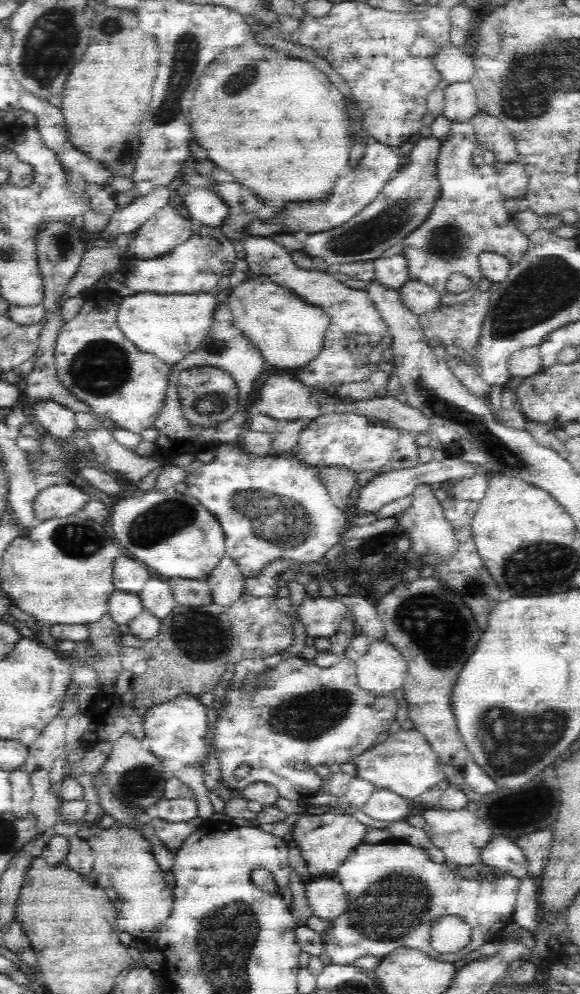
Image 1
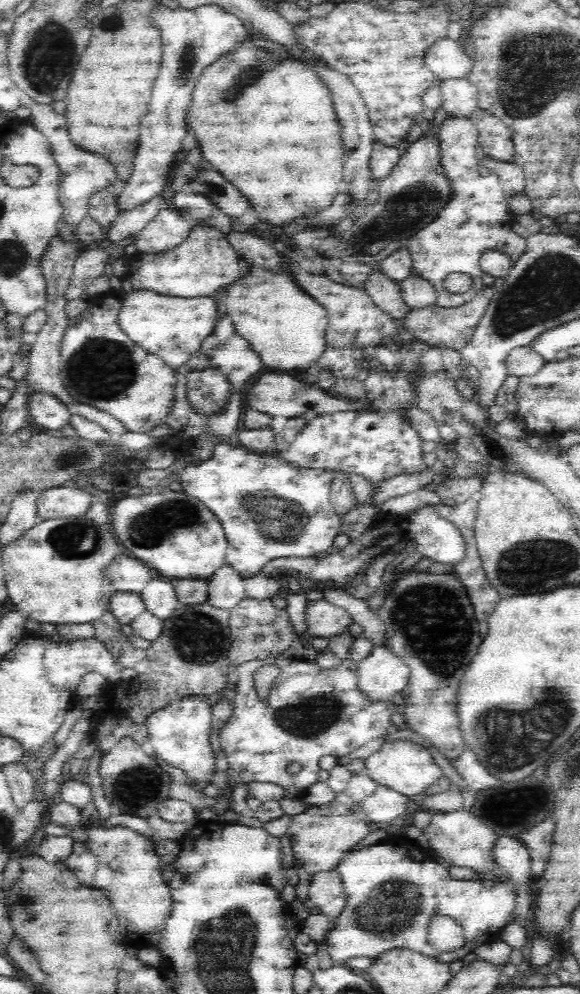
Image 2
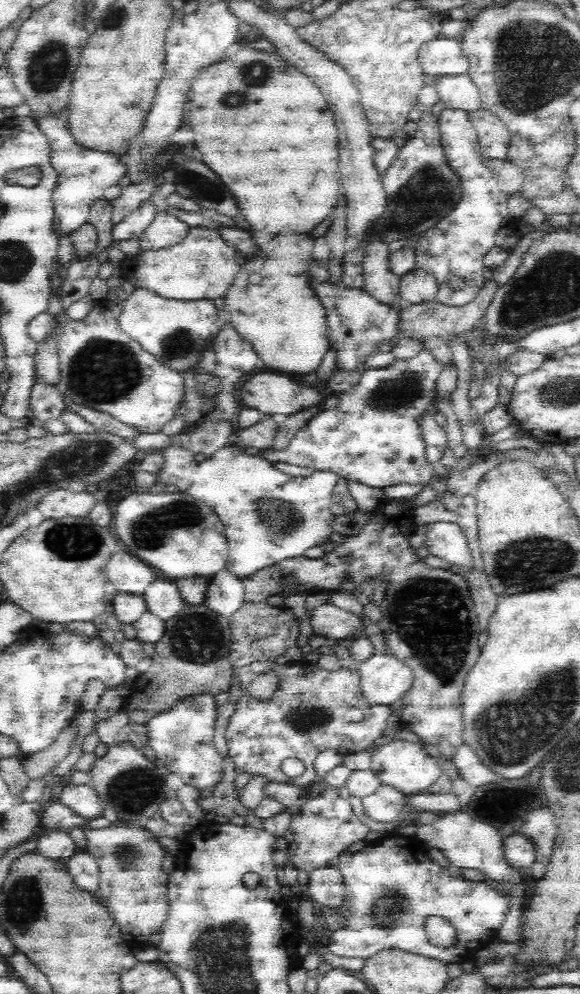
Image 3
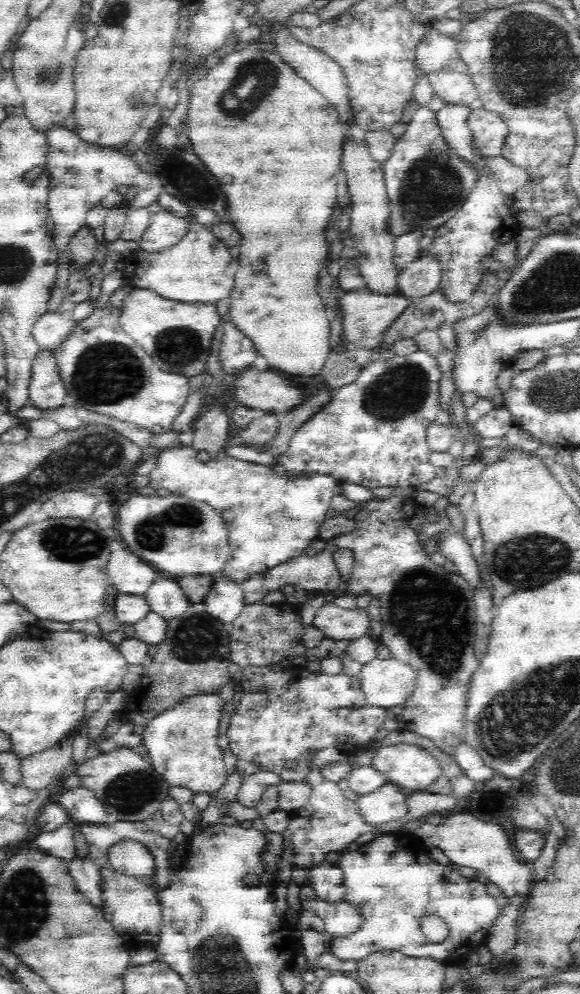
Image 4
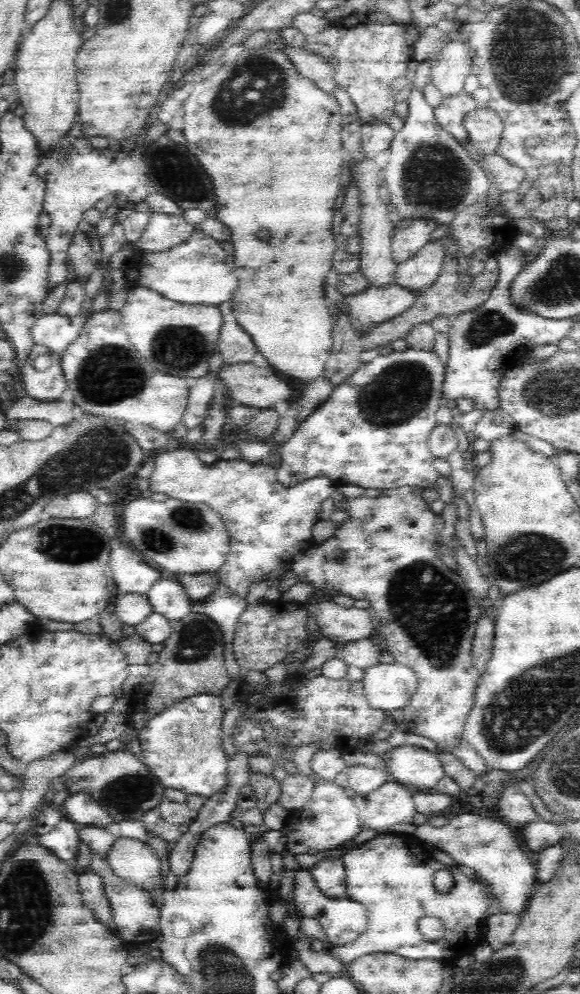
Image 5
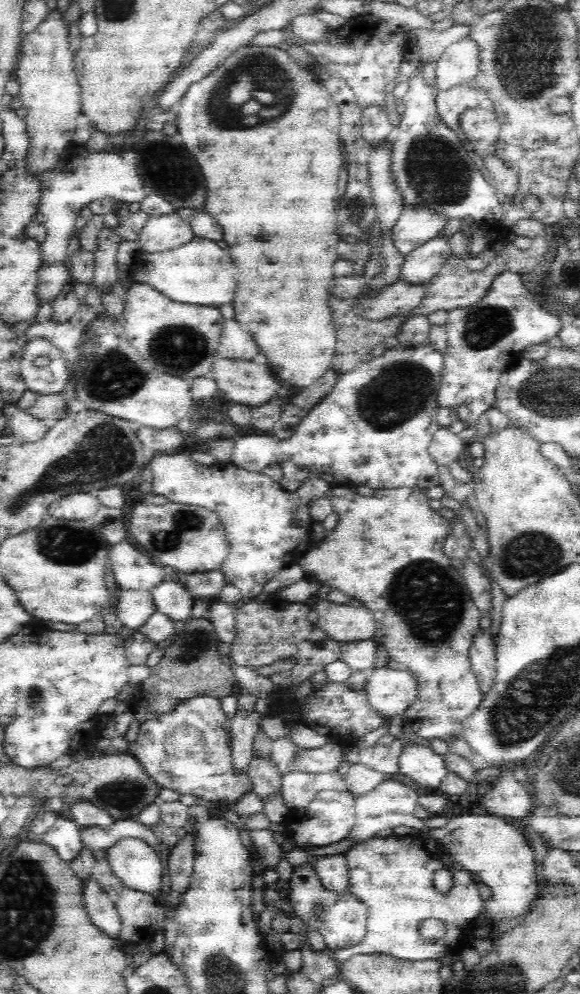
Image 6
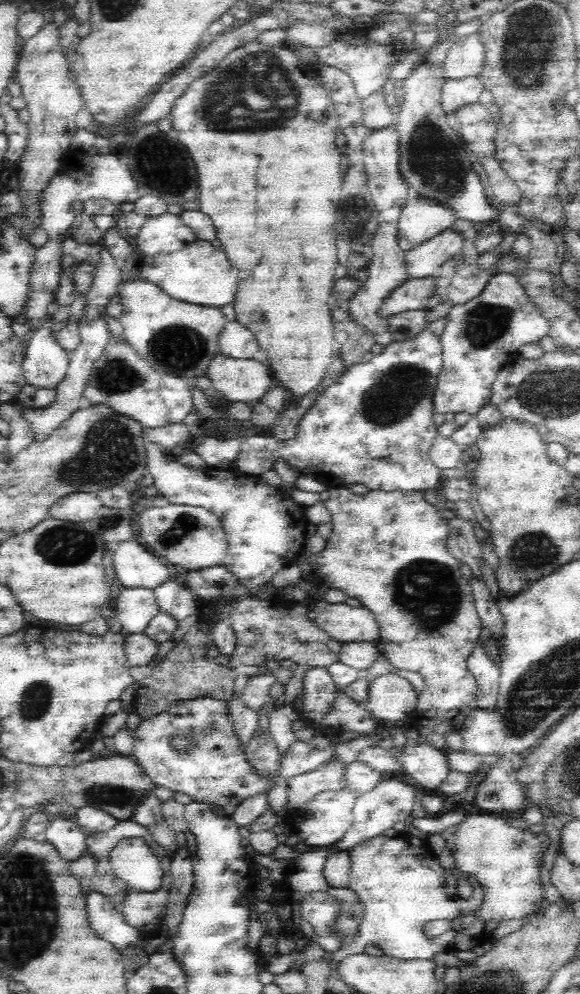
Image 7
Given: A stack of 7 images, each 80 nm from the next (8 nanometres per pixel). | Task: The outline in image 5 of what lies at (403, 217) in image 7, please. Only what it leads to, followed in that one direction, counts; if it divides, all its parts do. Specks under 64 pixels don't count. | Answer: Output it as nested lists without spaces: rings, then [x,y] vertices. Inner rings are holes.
[[[412,220],[396,227],[391,249],[397,265],[416,257],[420,249],[428,244],[432,232],[437,227],[438,224],[429,220]]]

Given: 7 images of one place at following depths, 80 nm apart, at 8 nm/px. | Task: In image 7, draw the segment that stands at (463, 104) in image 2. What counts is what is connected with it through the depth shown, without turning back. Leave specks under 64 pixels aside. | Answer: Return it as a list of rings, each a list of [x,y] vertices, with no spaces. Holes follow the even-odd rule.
[[[477,34],[456,41],[442,62],[441,71],[446,81],[477,77],[484,61],[484,45]]]

